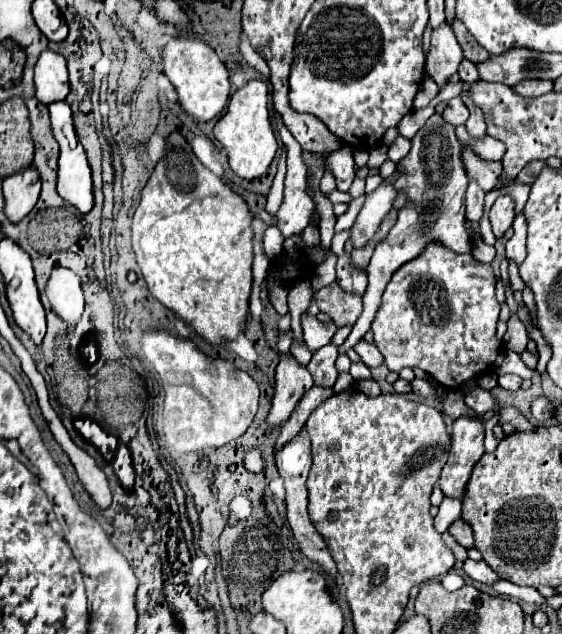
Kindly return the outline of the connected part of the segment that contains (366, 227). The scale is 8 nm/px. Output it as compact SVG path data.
M386 178L386 182L382 182L378 190L374 190L372 194L366 194L366 204L356 218L356 224L350 230L354 248L362 248L374 236L382 218L392 210L392 202L398 194L400 192L392 186L390 178Z

